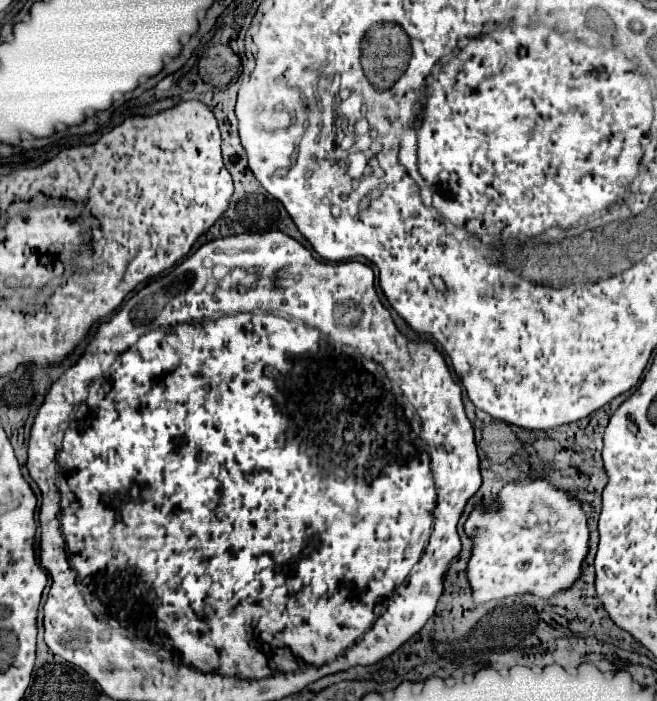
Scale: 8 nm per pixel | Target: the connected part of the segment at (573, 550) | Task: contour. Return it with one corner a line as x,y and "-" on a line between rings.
531,478
527,484
505,484
493,502
473,508
463,528
473,540
465,572
477,604
515,594
533,594
541,600
549,600
557,592
569,590
569,586
581,578
581,564
589,552
589,528
581,502
573,494
549,484
543,478

